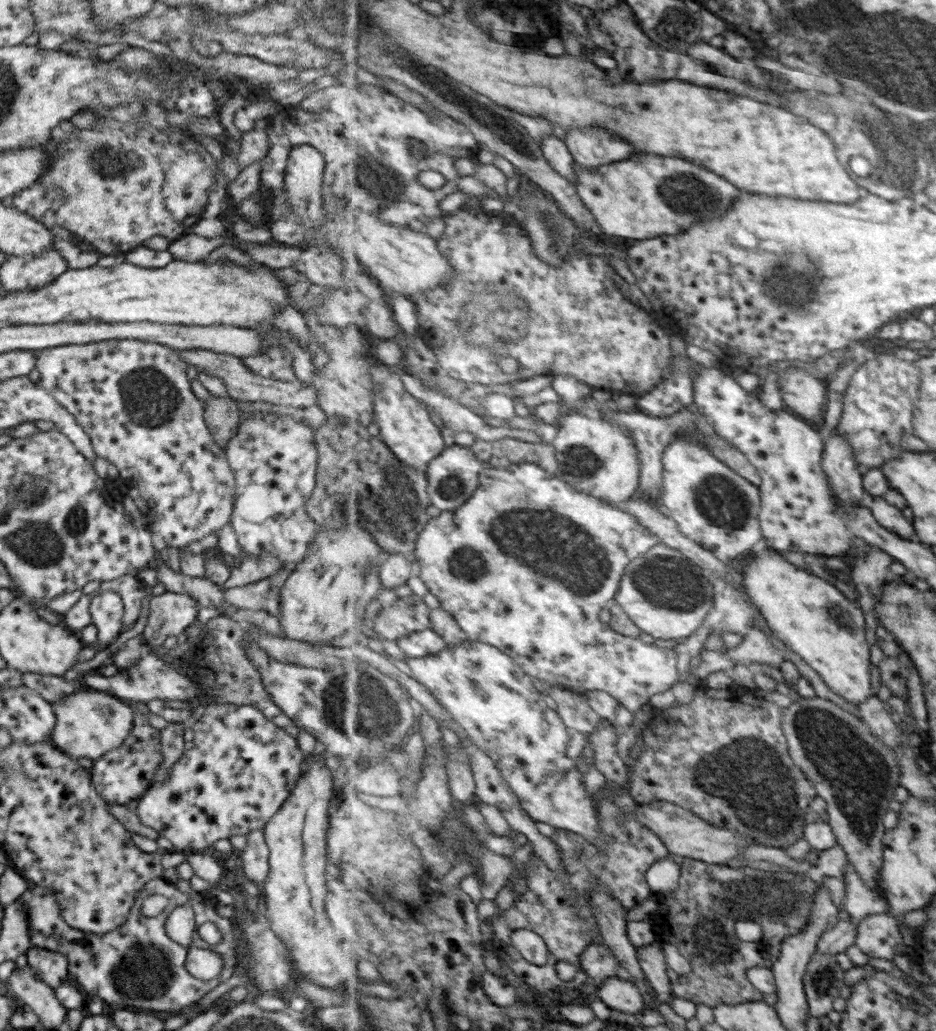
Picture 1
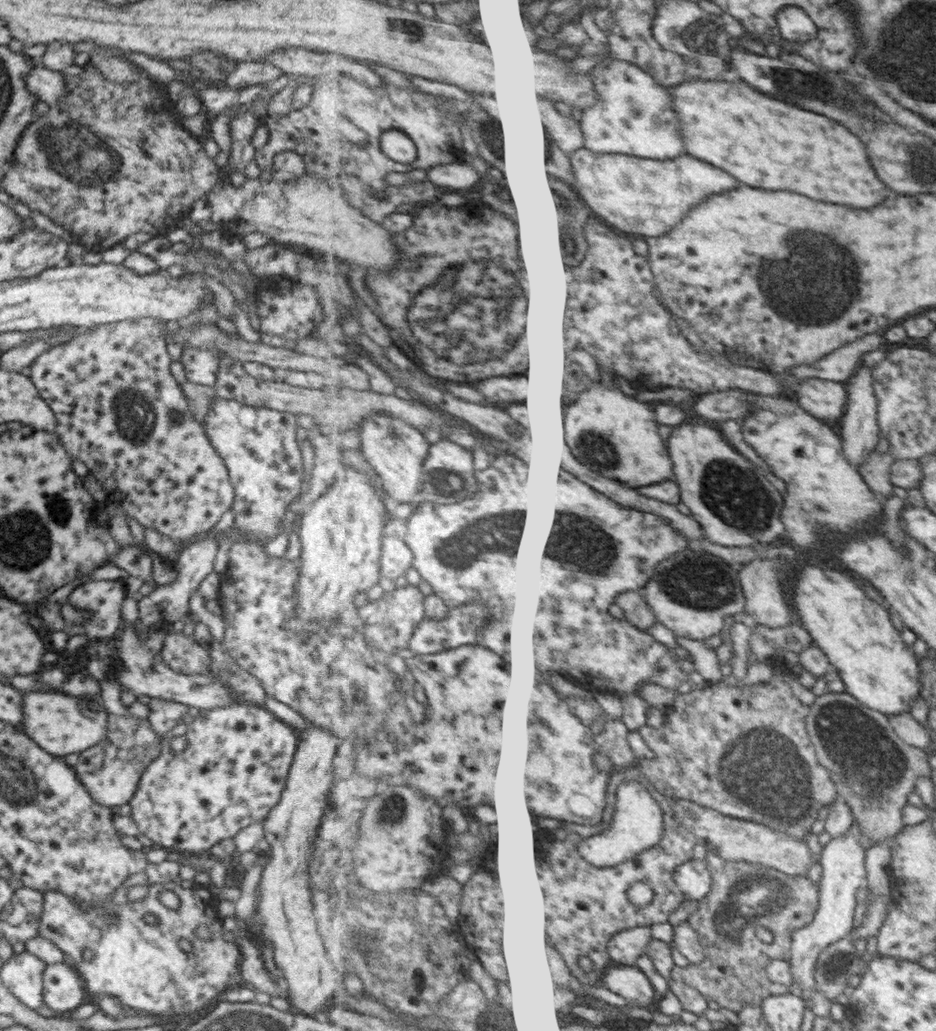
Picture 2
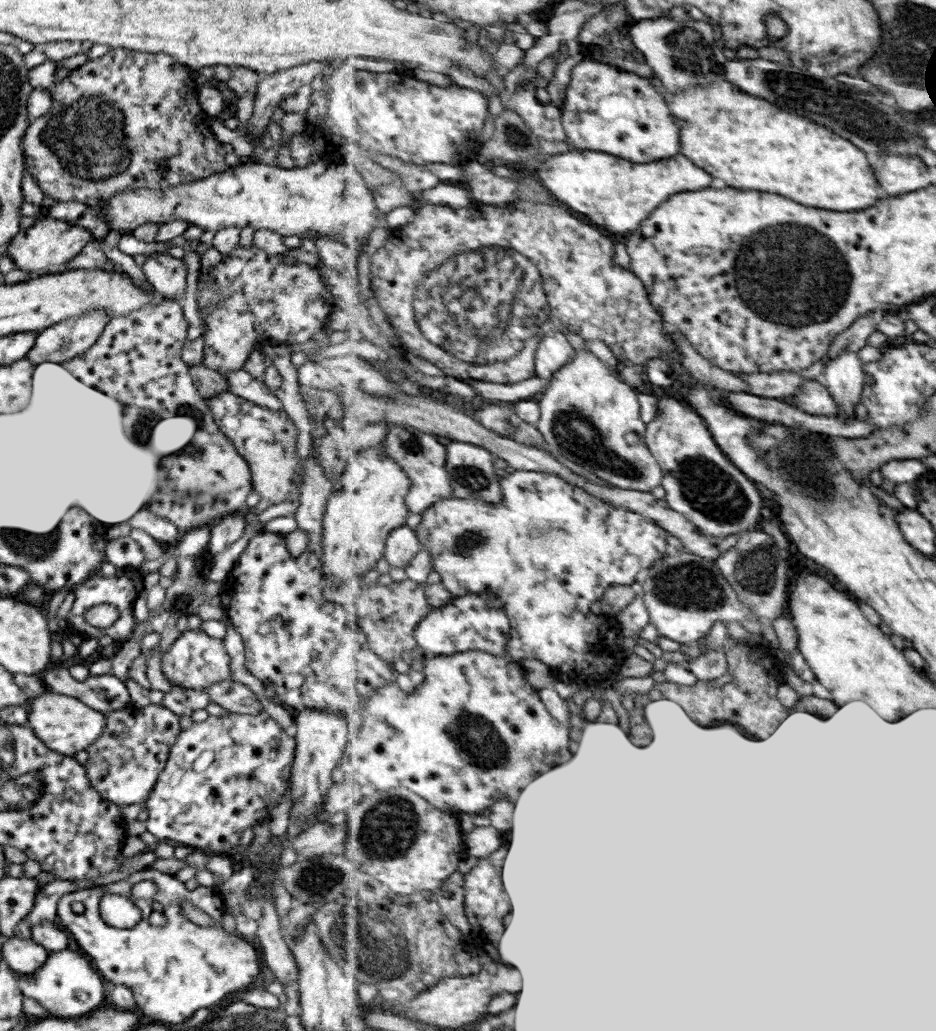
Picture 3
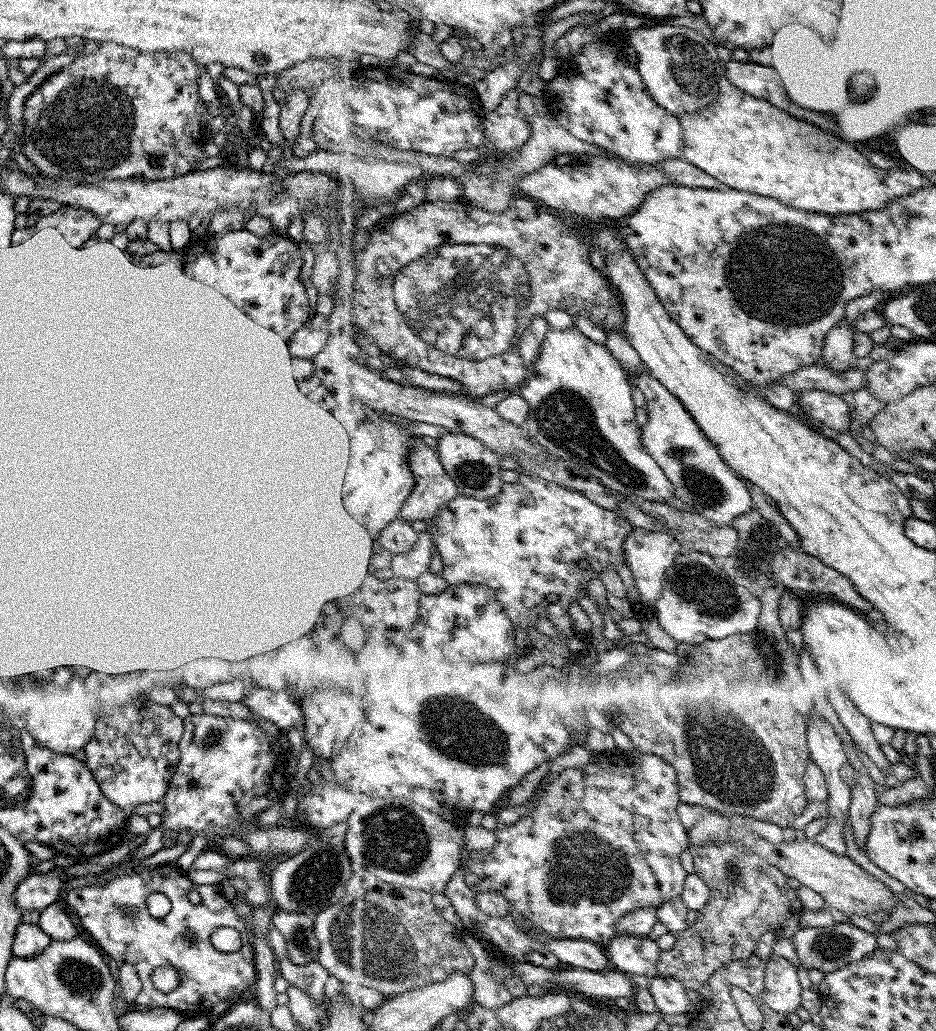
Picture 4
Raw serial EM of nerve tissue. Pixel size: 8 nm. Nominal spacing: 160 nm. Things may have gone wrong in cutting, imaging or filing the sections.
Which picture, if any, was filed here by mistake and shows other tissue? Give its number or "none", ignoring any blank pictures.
none

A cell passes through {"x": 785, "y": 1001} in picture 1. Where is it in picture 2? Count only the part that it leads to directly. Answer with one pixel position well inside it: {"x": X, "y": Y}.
{"x": 844, "y": 862}

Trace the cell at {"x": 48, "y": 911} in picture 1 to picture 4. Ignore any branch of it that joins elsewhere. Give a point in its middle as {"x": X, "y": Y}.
{"x": 206, "y": 977}

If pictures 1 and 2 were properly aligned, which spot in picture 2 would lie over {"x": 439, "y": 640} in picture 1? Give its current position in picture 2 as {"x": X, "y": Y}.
{"x": 436, "y": 640}

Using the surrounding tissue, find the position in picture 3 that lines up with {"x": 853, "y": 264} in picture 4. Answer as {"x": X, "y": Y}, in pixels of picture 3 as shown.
{"x": 859, "y": 264}

